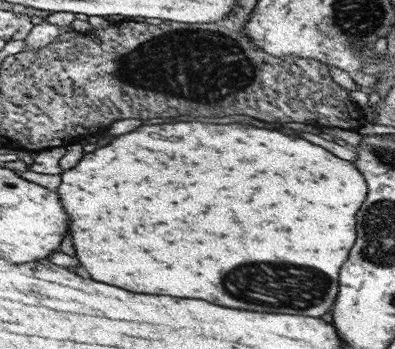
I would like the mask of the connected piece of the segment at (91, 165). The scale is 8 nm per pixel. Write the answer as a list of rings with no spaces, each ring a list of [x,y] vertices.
[[[160,123],[142,125],[130,133],[114,137],[106,147],[86,153],[72,169],[61,170],[60,184],[54,190],[63,211],[68,215],[70,239],[74,245],[76,259],[88,277],[122,287],[134,293],[148,295],[170,295],[180,299],[202,299],[214,305],[262,313],[286,313],[320,318],[331,310],[337,294],[337,277],[340,265],[344,263],[348,249],[354,243],[354,215],[362,205],[367,187],[362,174],[354,164],[334,157],[326,149],[312,145],[304,139],[288,137],[278,131],[254,129],[242,125],[204,125],[204,123]]]

